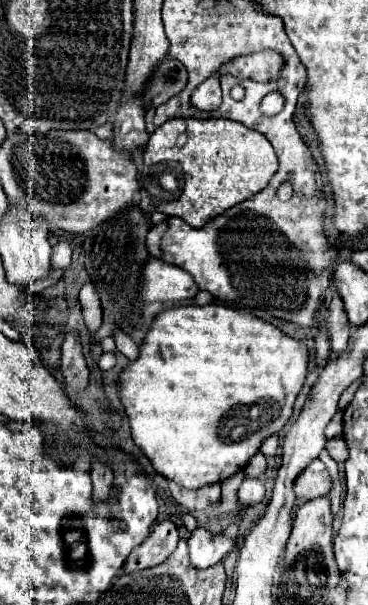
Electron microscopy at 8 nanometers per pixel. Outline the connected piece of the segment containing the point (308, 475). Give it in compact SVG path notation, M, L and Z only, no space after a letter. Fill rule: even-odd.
M321 459L311 461L301 475L293 483L293 491L301 501L313 501L319 497L329 495L331 491L331 477Z

